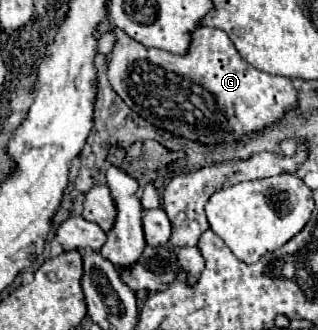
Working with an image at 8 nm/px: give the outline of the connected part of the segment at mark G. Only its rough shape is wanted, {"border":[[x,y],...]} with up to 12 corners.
{"border":[[201,26],[189,54],[117,30],[107,76],[137,116],[205,146],[297,110],[297,88]]}

